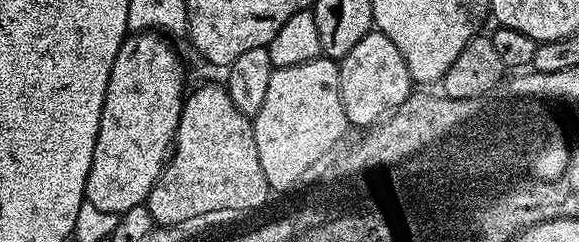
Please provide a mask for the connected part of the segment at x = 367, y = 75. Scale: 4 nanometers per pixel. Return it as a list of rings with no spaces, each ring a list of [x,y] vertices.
[[[372,29],[349,53],[338,60],[341,77],[341,105],[345,105],[345,117],[352,128],[360,129],[378,124],[388,113],[410,97],[413,80],[401,49],[389,41],[378,29]]]

